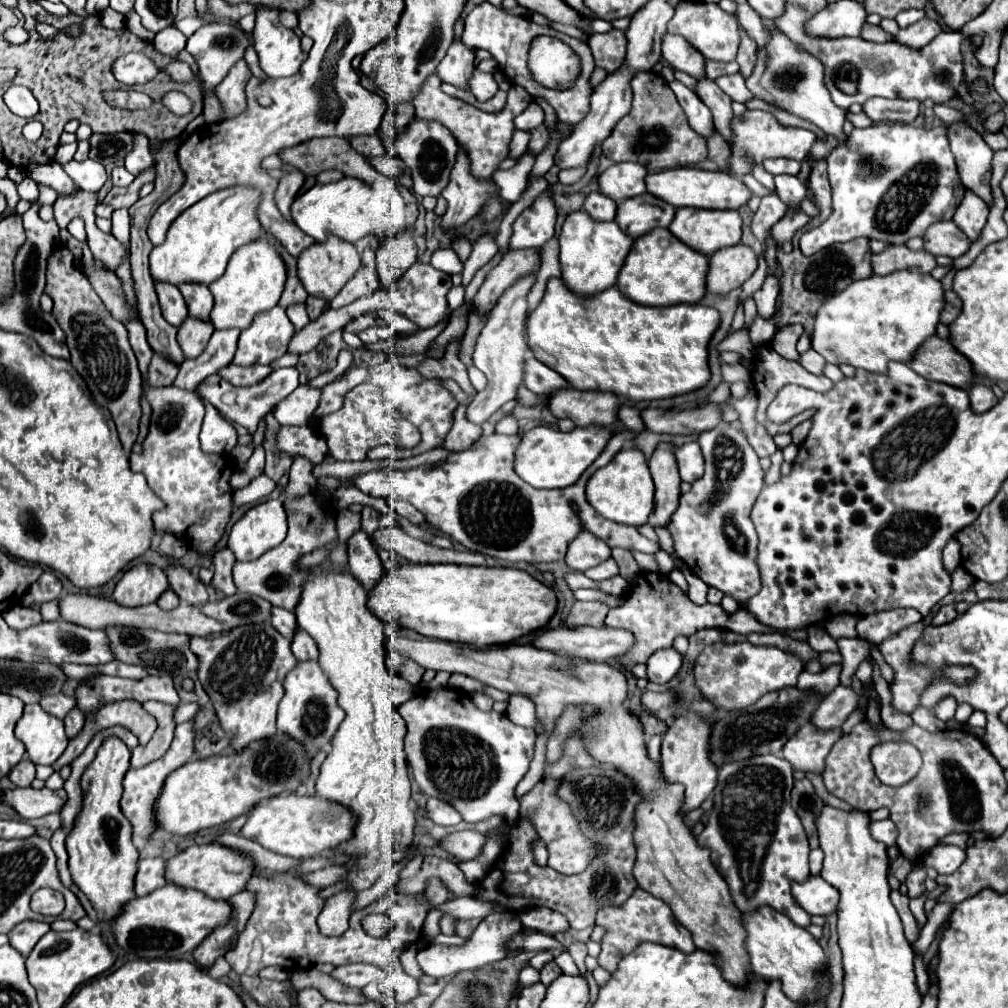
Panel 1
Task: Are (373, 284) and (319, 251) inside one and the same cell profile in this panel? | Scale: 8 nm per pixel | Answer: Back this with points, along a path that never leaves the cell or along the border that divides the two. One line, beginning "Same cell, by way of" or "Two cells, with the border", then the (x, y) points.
Two cells, with the border (328, 302), (340, 292), (346, 285), (346, 282), (349, 282), (362, 267)

